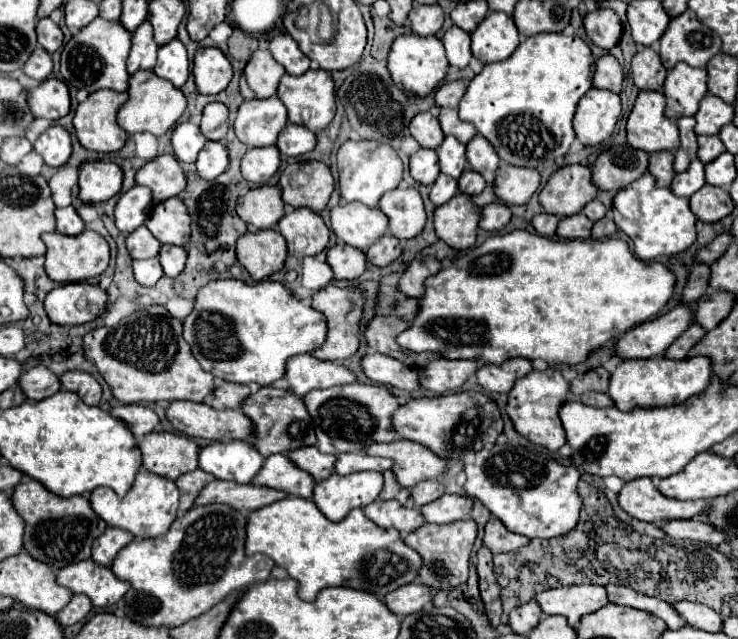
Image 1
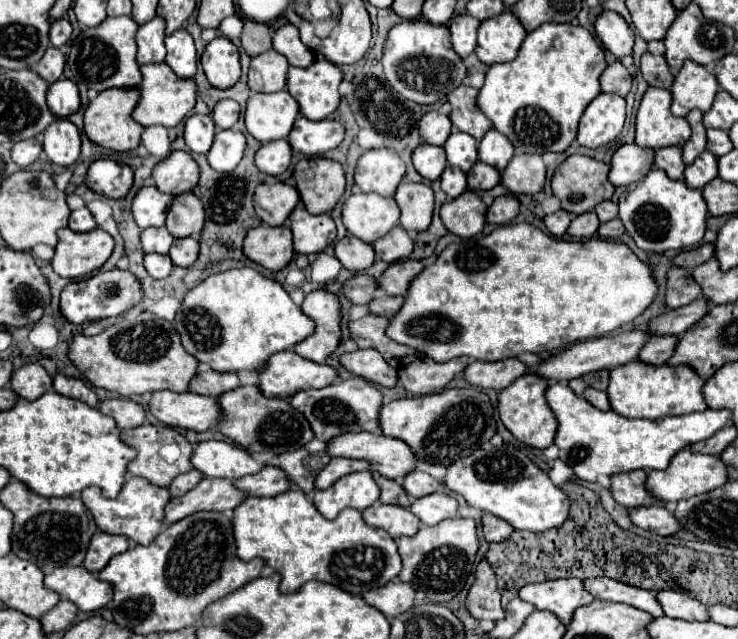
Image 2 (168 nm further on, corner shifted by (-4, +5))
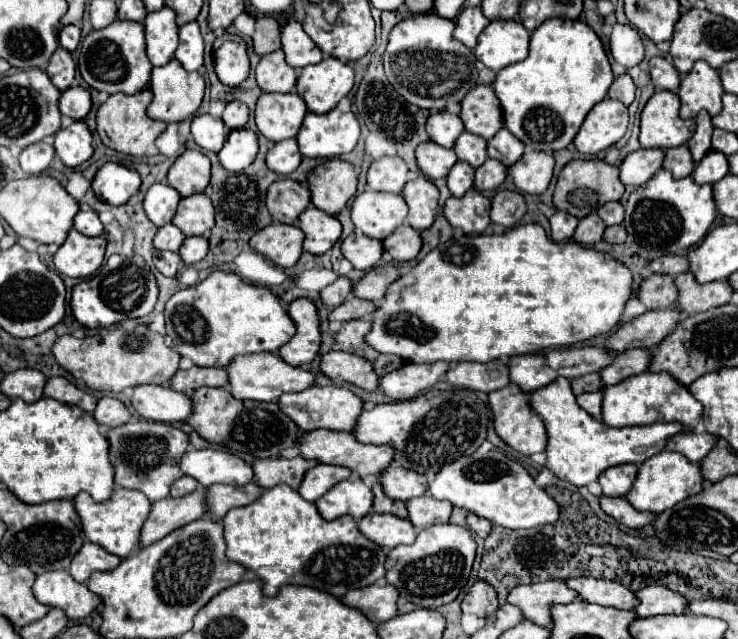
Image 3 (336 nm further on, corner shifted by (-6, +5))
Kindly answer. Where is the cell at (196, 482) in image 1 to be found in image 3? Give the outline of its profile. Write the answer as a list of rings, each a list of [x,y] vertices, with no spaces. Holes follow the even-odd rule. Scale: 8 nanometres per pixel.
[[[182,476],[182,478],[178,478],[178,480],[172,484],[172,488],[170,488],[170,496],[172,496],[172,498],[180,498],[180,496],[186,496],[186,494],[194,492],[196,488],[198,488],[198,482],[196,482],[194,478]]]

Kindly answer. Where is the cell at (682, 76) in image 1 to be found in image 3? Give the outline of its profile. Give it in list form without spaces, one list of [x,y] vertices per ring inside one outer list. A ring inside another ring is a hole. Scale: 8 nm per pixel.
[[[696,62],[692,72],[682,80],[678,96],[682,102],[680,116],[696,118],[700,110],[706,110],[710,116],[720,114],[722,110],[722,82],[718,70],[708,66],[706,62]]]

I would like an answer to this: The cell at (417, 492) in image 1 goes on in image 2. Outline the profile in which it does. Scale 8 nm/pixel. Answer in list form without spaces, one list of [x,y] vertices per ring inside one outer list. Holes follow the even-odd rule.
[[[414,470],[410,472],[404,482],[402,482],[404,490],[412,496],[412,498],[422,498],[422,496],[428,496],[428,494],[434,494],[442,488],[442,484],[438,480],[434,480],[430,474],[426,472],[420,472],[420,470]]]

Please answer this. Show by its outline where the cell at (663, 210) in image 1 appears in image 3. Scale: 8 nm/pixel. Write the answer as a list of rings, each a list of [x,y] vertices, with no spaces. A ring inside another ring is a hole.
[[[658,170],[644,186],[636,188],[626,202],[624,228],[646,248],[660,248],[664,254],[684,254],[698,244],[716,218],[716,204],[710,184],[696,184],[692,176],[676,180],[668,170]]]

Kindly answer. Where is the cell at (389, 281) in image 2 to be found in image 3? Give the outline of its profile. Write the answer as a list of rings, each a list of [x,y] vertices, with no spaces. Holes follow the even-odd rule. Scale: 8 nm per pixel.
[[[390,264],[386,266],[376,266],[372,270],[368,270],[364,274],[364,278],[360,278],[356,284],[354,284],[354,290],[352,294],[356,298],[362,298],[362,300],[368,300],[368,302],[374,302],[378,304],[384,294],[386,294],[386,288],[398,278],[398,270]]]

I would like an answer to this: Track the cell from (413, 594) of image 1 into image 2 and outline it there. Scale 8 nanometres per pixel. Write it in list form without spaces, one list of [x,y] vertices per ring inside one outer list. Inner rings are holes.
[[[390,582],[380,590],[370,590],[364,592],[362,596],[366,602],[370,602],[370,606],[378,608],[386,618],[396,618],[398,614],[412,608],[416,590],[408,582],[398,582],[398,584]]]

